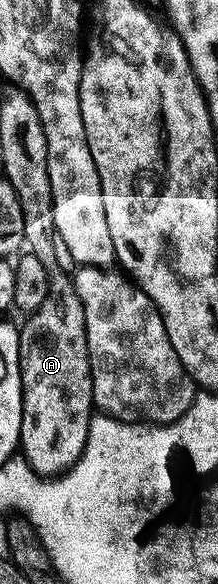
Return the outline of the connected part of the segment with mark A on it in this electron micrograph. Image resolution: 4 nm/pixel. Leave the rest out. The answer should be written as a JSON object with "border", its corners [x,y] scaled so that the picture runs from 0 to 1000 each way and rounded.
{"border":[[[216,455],[220,467],[220,509],[202,515],[202,522],[183,522],[183,529],[165,529],[115,548],[119,555],[96,555],[83,568],[83,582],[92,584],[92,618],[101,628],[101,726],[92,728],[92,772],[110,781],[138,801],[156,805],[156,812],[179,817],[266,817],[321,805],[339,798],[344,789],[376,779],[376,771],[394,760],[404,748],[404,735],[413,733],[413,719],[422,716],[422,699],[431,697],[431,675],[422,673],[422,646],[413,644],[413,613],[404,611],[404,584],[394,582],[394,558],[385,557],[385,526],[367,522],[367,509],[339,493],[335,469],[312,467],[284,457]]]}

